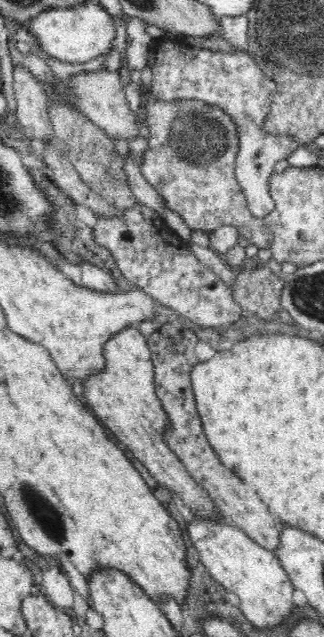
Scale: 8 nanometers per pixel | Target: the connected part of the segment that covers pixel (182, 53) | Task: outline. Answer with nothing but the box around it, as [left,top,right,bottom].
[147,40,301,217]

